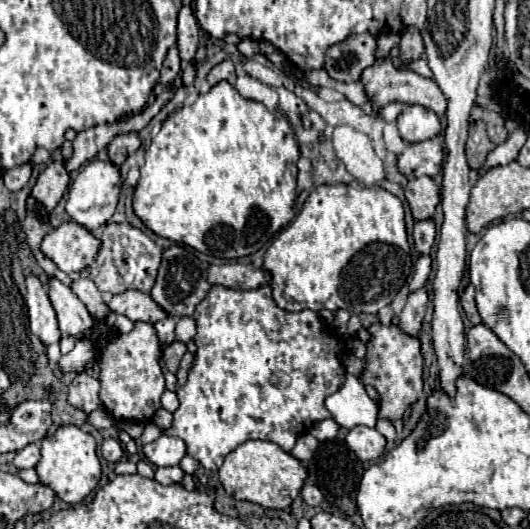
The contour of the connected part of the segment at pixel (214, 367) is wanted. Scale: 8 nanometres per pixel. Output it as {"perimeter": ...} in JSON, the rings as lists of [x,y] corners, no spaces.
{"perimeter":[[[262,284],[256,290],[230,290],[224,286],[212,286],[206,298],[194,312],[198,346],[188,382],[178,388],[180,406],[174,412],[170,428],[162,434],[184,440],[188,456],[198,460],[206,470],[218,470],[228,452],[246,440],[268,440],[278,444],[284,452],[290,452],[304,432],[316,422],[330,418],[324,406],[326,396],[336,392],[344,384],[346,370],[340,362],[344,342],[336,338],[312,310],[286,312],[272,300],[272,288]]]}

